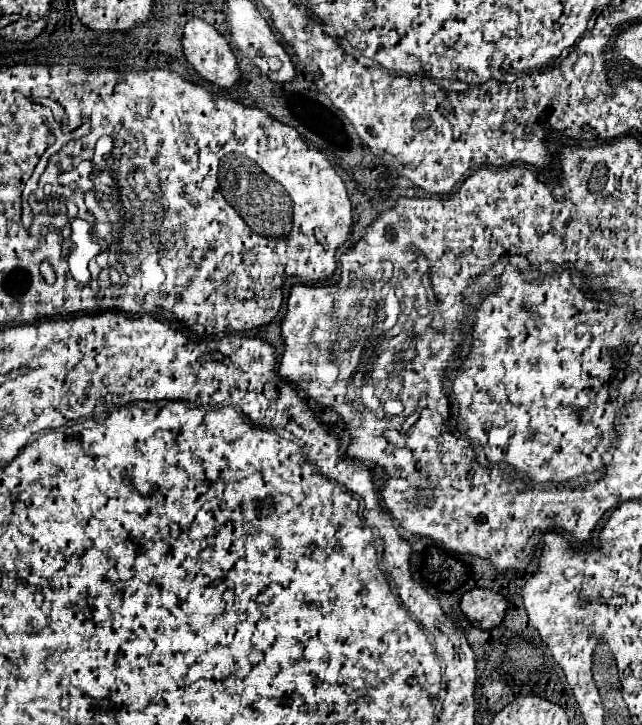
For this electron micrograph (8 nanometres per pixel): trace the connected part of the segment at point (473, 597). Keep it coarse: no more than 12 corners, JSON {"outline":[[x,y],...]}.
{"outline":[[490,589],[460,599],[462,613],[478,629],[500,625],[506,599]]}

